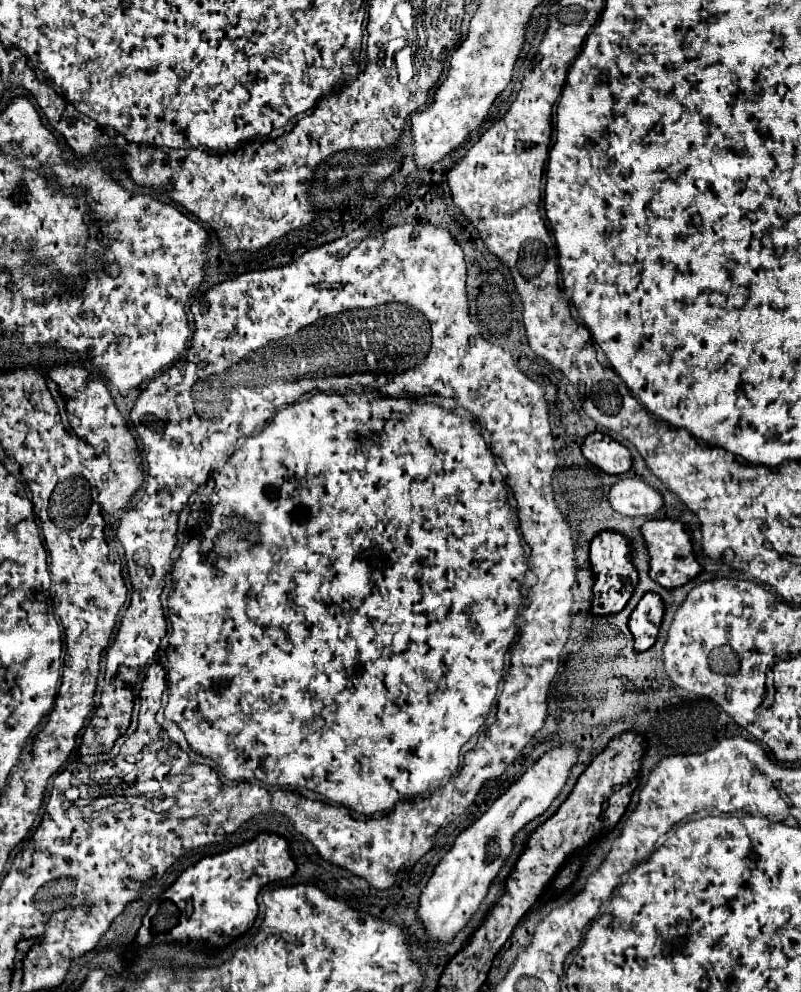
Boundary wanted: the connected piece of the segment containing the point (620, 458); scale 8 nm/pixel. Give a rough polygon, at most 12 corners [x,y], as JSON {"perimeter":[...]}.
{"perimeter":[[589,434],[583,456],[609,474],[633,468],[633,454],[607,434]]}

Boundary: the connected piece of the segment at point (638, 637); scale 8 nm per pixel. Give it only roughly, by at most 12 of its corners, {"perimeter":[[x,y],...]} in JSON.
{"perimeter":[[647,592],[629,618],[637,652],[655,644],[665,612]]}

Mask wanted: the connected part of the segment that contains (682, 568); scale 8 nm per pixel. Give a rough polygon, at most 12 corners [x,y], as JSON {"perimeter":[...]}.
{"perimeter":[[649,520],[651,578],[679,588],[701,574],[681,520]]}

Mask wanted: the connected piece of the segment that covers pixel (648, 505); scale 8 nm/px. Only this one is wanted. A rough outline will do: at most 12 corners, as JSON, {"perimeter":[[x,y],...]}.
{"perimeter":[[639,478],[609,490],[611,506],[625,516],[653,516],[663,496]]}

